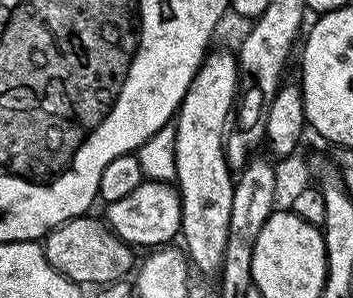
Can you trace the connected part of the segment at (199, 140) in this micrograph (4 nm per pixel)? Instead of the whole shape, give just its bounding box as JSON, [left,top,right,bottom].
[173,50,239,277]

